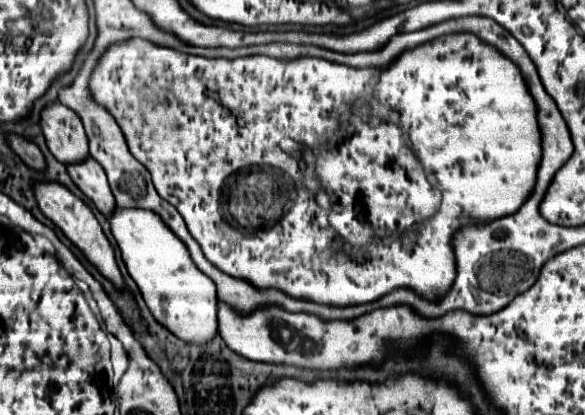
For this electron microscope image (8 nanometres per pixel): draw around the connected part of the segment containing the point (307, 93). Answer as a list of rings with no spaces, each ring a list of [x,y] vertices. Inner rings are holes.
[[[455,32],[455,34],[445,34],[445,36],[439,36],[439,38],[435,38],[435,40],[429,40],[429,42],[425,42],[425,44],[419,44],[419,46],[415,46],[415,48],[409,48],[409,50],[405,50],[405,52],[401,52],[401,54],[399,54],[399,56],[397,56],[397,58],[395,58],[395,62],[391,62],[391,64],[389,64],[389,68],[385,68],[385,70],[381,70],[381,74],[379,74],[379,84],[377,84],[377,98],[379,98],[379,102],[381,102],[381,104],[387,104],[387,106],[389,106],[389,108],[393,108],[393,110],[397,110],[397,112],[399,112],[399,116],[401,116],[401,122],[399,122],[399,130],[397,130],[397,132],[393,132],[393,130],[391,130],[391,128],[389,128],[389,124],[391,124],[391,122],[389,122],[389,120],[387,120],[387,118],[385,118],[385,116],[377,116],[377,114],[373,114],[373,112],[371,112],[371,106],[369,106],[369,104],[367,104],[367,102],[361,102],[361,100],[359,100],[359,98],[361,98],[361,94],[363,94],[363,86],[365,86],[365,82],[367,82],[367,80],[369,80],[369,78],[371,78],[371,76],[373,76],[373,74],[375,74],[375,70],[373,70],[373,68],[349,68],[349,66],[343,66],[343,64],[335,64],[335,62],[327,62],[327,60],[321,60],[321,58],[295,58],[295,60],[277,60],[277,58],[269,58],[269,56],[245,56],[245,58],[233,58],[233,60],[227,60],[227,58],[205,58],[205,56],[191,56],[191,54],[183,54],[183,52],[179,52],[179,50],[171,50],[171,48],[165,48],[165,46],[157,46],[157,44],[153,44],[153,42],[147,42],[147,40],[141,40],[141,38],[133,38],[133,40],[127,40],[127,42],[119,42],[119,44],[115,44],[115,46],[111,46],[111,48],[109,48],[109,50],[107,50],[107,52],[105,52],[105,56],[103,56],[103,58],[101,58],[101,60],[99,60],[99,66],[97,66],[97,68],[95,68],[95,70],[93,70],[93,76],[91,76],[91,86],[89,86],[89,88],[91,88],[91,94],[93,94],[93,98],[95,98],[95,100],[97,100],[97,102],[99,102],[99,104],[101,104],[101,106],[105,106],[105,108],[107,108],[107,110],[109,110],[109,112],[111,112],[111,114],[113,114],[113,118],[115,118],[115,120],[117,120],[117,124],[119,124],[119,128],[121,128],[121,130],[123,130],[123,134],[125,134],[125,140],[127,140],[127,146],[129,146],[129,152],[131,152],[131,154],[133,154],[133,156],[135,156],[135,158],[137,158],[137,160],[139,160],[139,162],[141,162],[141,164],[143,164],[143,166],[145,166],[145,168],[147,168],[147,170],[149,170],[149,172],[151,172],[151,180],[153,180],[153,184],[155,184],[155,190],[157,190],[157,192],[159,192],[159,196],[161,196],[161,198],[163,198],[163,200],[167,200],[167,202],[169,202],[169,204],[173,204],[173,206],[175,206],[175,208],[177,208],[177,212],[179,212],[179,214],[181,214],[181,216],[183,216],[183,220],[185,220],[185,224],[187,224],[187,228],[189,228],[189,232],[191,232],[191,236],[193,236],[193,238],[195,238],[195,240],[197,240],[197,242],[199,242],[199,246],[201,246],[201,250],[203,250],[203,254],[205,254],[205,258],[207,258],[207,260],[209,260],[209,262],[211,262],[211,264],[213,264],[213,266],[215,266],[215,268],[219,268],[219,270],[221,270],[221,272],[225,272],[225,274],[229,274],[229,276],[233,276],[233,278],[241,278],[241,280],[247,280],[247,282],[249,282],[249,284],[253,284],[253,286],[255,286],[255,288],[257,288],[257,290],[267,290],[267,288],[277,288],[277,290],[281,290],[281,292],[285,292],[285,294],[287,294],[287,296],[293,296],[293,298],[297,298],[297,300],[311,300],[311,302],[317,302],[317,304],[325,304],[325,306],[337,306],[337,308],[345,308],[345,306],[357,306],[357,304],[367,304],[367,302],[375,302],[375,300],[379,300],[379,298],[381,298],[381,296],[385,296],[385,294],[389,294],[389,292],[393,292],[393,290],[395,290],[395,288],[409,288],[409,290],[415,290],[415,294],[417,294],[417,296],[421,296],[421,298],[425,298],[425,300],[429,300],[429,302],[437,302],[437,300],[441,300],[441,296],[443,296],[443,290],[447,290],[447,288],[451,288],[451,286],[453,286],[453,280],[455,280],[455,252],[453,252],[453,246],[451,246],[451,238],[453,238],[453,234],[457,234],[457,230],[461,230],[461,228],[463,228],[463,226],[471,226],[471,224],[489,224],[489,222],[493,222],[493,220],[499,220],[499,218],[503,218],[503,216],[509,216],[509,214],[515,214],[515,210],[519,210],[519,208],[521,208],[521,206],[523,206],[523,202],[525,202],[525,200],[527,200],[527,198],[529,198],[529,196],[531,196],[531,190],[533,190],[533,186],[535,186],[535,170],[537,170],[537,168],[539,168],[539,154],[541,154],[541,152],[543,152],[543,150],[541,150],[541,142],[539,142],[539,122],[535,122],[535,102],[533,102],[533,100],[531,100],[531,94],[529,94],[529,90],[527,90],[527,84],[525,84],[525,82],[523,82],[523,76],[521,76],[521,70],[519,70],[519,66],[515,66],[515,62],[511,62],[511,60],[509,60],[509,58],[507,58],[507,56],[505,56],[505,54],[501,54],[501,52],[499,52],[499,50],[497,50],[497,48],[493,48],[493,46],[489,46],[489,44],[483,44],[483,40],[481,40],[481,38],[477,38],[477,36],[475,36],[475,34],[469,34],[469,32]],[[345,104],[349,104],[349,106],[351,106],[351,110],[349,110],[349,112],[347,112],[347,114],[341,114],[341,112],[339,112],[339,110],[341,110],[341,108],[345,108]],[[337,132],[345,132],[345,134],[347,134],[347,136],[343,136],[343,138],[337,138],[337,136],[333,136],[333,134],[337,134]],[[285,137],[289,137],[289,138],[291,138],[291,139],[293,139],[293,140],[295,140],[295,142],[299,142],[299,143],[300,143],[300,144],[302,144],[302,145],[305,145],[305,146],[306,146],[306,147],[308,147],[308,148],[309,148],[309,149],[308,149],[308,150],[310,150],[310,151],[311,151],[311,152],[312,152],[312,154],[313,154],[313,156],[314,156],[314,157],[315,157],[315,152],[316,152],[316,148],[317,148],[317,147],[318,147],[318,146],[319,146],[319,144],[321,144],[321,142],[323,142],[323,140],[325,140],[325,142],[323,142],[323,144],[321,144],[321,148],[319,148],[319,152],[317,152],[317,164],[315,164],[315,168],[317,168],[317,186],[319,186],[319,188],[321,188],[321,190],[323,190],[323,192],[325,192],[325,194],[323,194],[323,193],[322,193],[322,192],[318,192],[318,194],[317,194],[317,197],[316,197],[316,199],[314,199],[314,198],[313,198],[313,196],[312,196],[312,195],[311,195],[311,194],[310,194],[310,193],[309,193],[309,191],[308,191],[308,190],[307,190],[307,188],[305,188],[305,185],[304,185],[304,184],[303,184],[303,183],[302,183],[302,184],[300,184],[300,187],[299,187],[299,190],[298,190],[298,194],[297,194],[297,196],[295,196],[295,199],[294,199],[294,206],[293,206],[293,207],[292,207],[292,208],[291,208],[291,206],[279,206],[279,202],[275,202],[275,198],[283,198],[283,196],[277,196],[277,190],[275,190],[275,186],[273,186],[273,184],[271,184],[271,180],[267,180],[267,176],[263,176],[263,168],[265,168],[265,170],[267,170],[267,167],[271,167],[271,168],[273,168],[273,172],[275,172],[275,170],[277,170],[277,172],[279,172],[279,170],[281,170],[281,171],[282,171],[282,172],[283,172],[283,174],[287,174],[287,180],[289,180],[289,182],[291,182],[291,184],[289,184],[289,188],[295,188],[295,182],[299,182],[299,181],[300,181],[300,180],[302,180],[302,179],[303,179],[303,178],[304,178],[304,177],[303,177],[303,175],[302,175],[302,174],[298,174],[298,173],[297,173],[297,167],[298,167],[298,168],[299,168],[299,169],[300,169],[300,171],[301,171],[301,166],[302,166],[302,163],[303,163],[303,162],[300,162],[300,161],[298,161],[298,160],[296,160],[296,159],[295,159],[295,158],[294,158],[294,157],[292,157],[292,156],[290,156],[290,155],[289,155],[289,154],[288,154],[288,153],[286,153],[286,152],[284,152],[284,151],[282,151],[282,150],[281,150],[281,148],[280,148],[280,146],[279,146],[279,144],[280,144],[280,141],[281,141],[281,140],[282,140],[282,139],[284,139],[284,138],[285,138]],[[319,215],[325,215],[325,216],[324,216],[324,218],[325,218],[325,220],[326,220],[326,219],[327,219],[327,224],[323,224],[323,226],[321,226],[321,228],[317,228],[317,226],[315,226],[315,223],[314,223],[314,219],[315,219],[315,217],[316,217],[316,216],[319,216]],[[401,238],[403,238],[403,240],[409,240],[409,238],[411,238],[411,240],[415,240],[415,246],[413,246],[413,250],[411,250],[411,252],[405,252],[405,250],[403,250],[403,246],[401,246]],[[333,244],[345,244],[345,246],[347,246],[347,248],[349,248],[349,250],[353,250],[353,248],[359,248],[359,250],[363,250],[363,252],[367,252],[367,260],[365,260],[365,262],[361,262],[361,264],[355,264],[355,260],[353,260],[353,258],[351,258],[351,254],[347,254],[347,264],[329,264],[329,248],[331,248],[331,246],[333,246]]]

